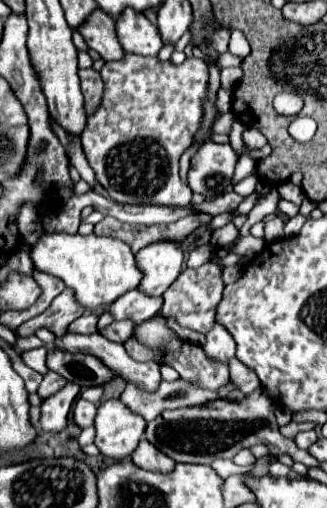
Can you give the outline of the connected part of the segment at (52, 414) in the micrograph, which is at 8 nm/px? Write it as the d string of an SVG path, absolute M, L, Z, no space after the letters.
M69 382L63 390L49 396L41 404L41 428L47 432L61 432L67 428L67 416L73 400L79 396L79 386Z

